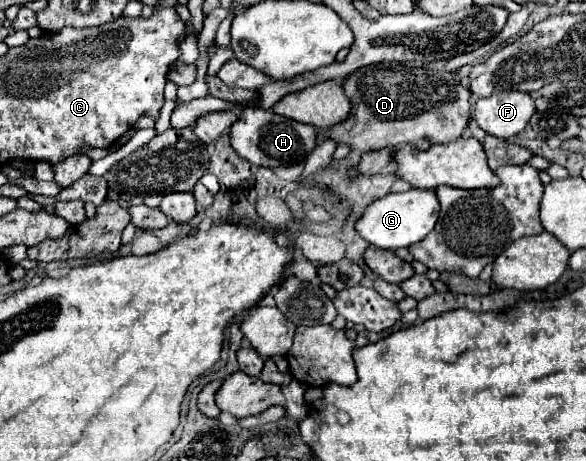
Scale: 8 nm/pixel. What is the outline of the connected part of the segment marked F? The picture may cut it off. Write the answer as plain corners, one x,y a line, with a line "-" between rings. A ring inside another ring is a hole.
494,92
488,98
478,98
474,104
474,120
478,126
498,138
510,138
524,130
530,116
534,114
534,100
526,92

